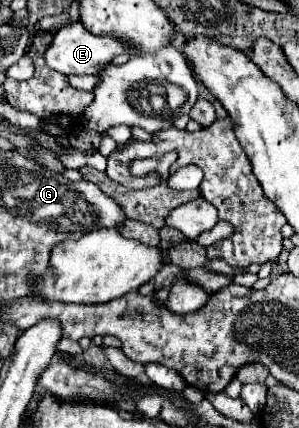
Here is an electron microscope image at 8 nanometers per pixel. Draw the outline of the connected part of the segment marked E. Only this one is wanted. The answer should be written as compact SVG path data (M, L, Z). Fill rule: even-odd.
M81 23L65 25L55 33L55 39L51 47L45 53L45 61L51 69L65 73L65 75L101 75L105 65L113 61L113 57L123 53L135 53L135 47L131 43L121 43L121 39L115 37L99 37L89 31Z

